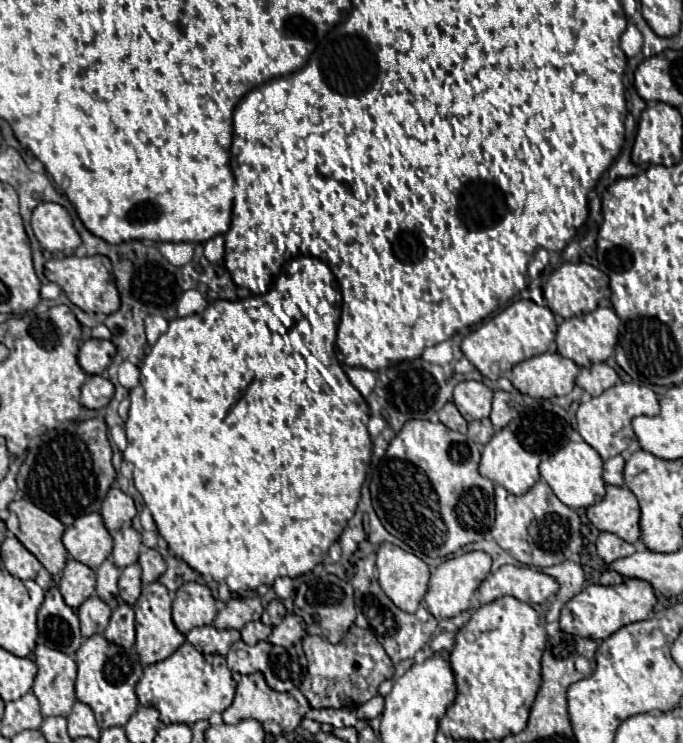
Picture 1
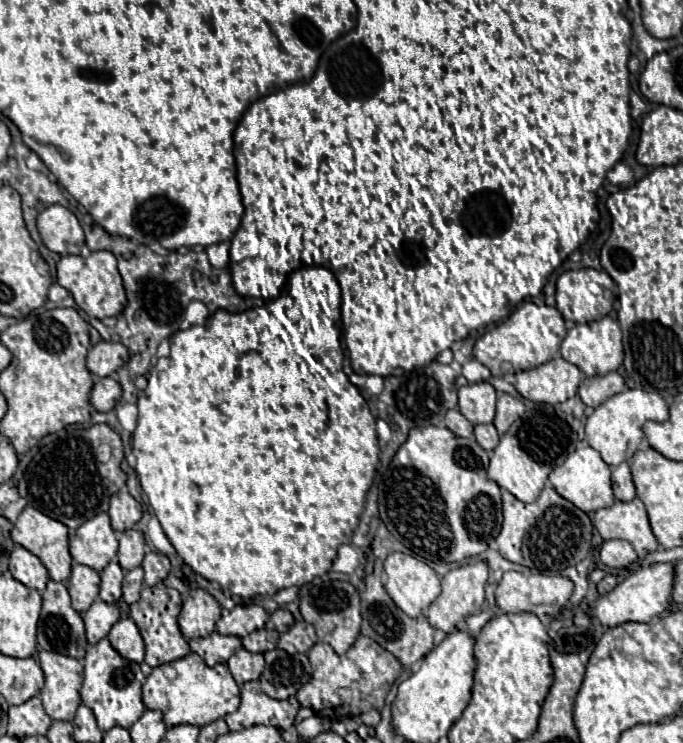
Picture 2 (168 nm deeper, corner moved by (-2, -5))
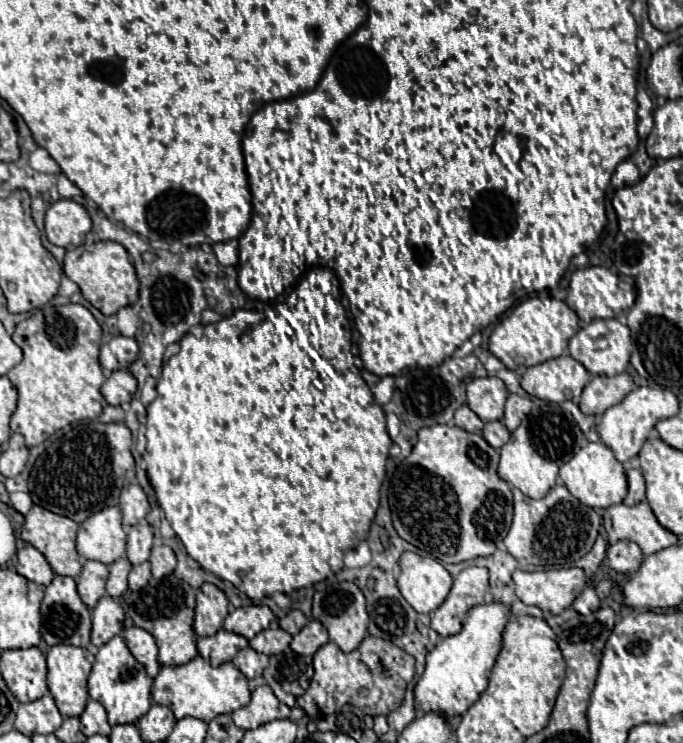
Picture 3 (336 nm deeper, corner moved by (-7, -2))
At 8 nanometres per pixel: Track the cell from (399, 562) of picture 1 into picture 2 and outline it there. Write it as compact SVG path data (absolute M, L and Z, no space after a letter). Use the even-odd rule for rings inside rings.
M401 552L389 554L385 560L385 572L389 576L385 584L389 596L409 618L423 614L441 594L437 572L413 556Z

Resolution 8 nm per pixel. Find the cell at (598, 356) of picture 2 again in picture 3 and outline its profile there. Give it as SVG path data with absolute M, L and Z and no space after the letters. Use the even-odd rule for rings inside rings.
M596 319L588 327L580 329L568 343L570 355L582 363L592 375L618 375L626 369L632 351L634 342L631 337L630 329L620 323L618 319Z

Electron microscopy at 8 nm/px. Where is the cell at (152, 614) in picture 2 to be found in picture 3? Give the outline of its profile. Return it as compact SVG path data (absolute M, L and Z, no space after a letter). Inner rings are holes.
M168 575L168 577L162 577L162 579L152 577L144 589L130 595L128 617L134 621L136 627L146 629L156 639L158 663L162 663L162 665L184 665L184 663L188 663L190 659L194 659L198 655L198 651L196 651L196 633L192 629L192 623L194 623L194 589L188 583L180 581L178 577L174 577L174 575Z

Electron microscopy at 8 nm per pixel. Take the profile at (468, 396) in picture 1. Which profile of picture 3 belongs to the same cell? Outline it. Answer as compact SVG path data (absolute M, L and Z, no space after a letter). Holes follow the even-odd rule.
M498 377L472 379L466 387L468 407L482 421L498 421L504 415L504 401L508 397L506 385Z

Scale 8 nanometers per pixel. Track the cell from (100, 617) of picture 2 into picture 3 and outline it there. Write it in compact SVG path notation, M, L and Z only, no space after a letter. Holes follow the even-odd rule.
M104 595L92 611L92 643L96 647L110 641L124 627L124 609L108 595Z

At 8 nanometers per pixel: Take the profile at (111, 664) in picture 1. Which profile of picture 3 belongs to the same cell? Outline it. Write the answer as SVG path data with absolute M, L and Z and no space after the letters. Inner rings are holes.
M116 635L106 645L102 645L96 653L96 661L92 665L92 673L88 677L88 695L90 699L102 703L108 713L108 723L136 723L150 709L150 689L152 677L146 673L144 665L140 665L134 655L128 651L126 641Z

